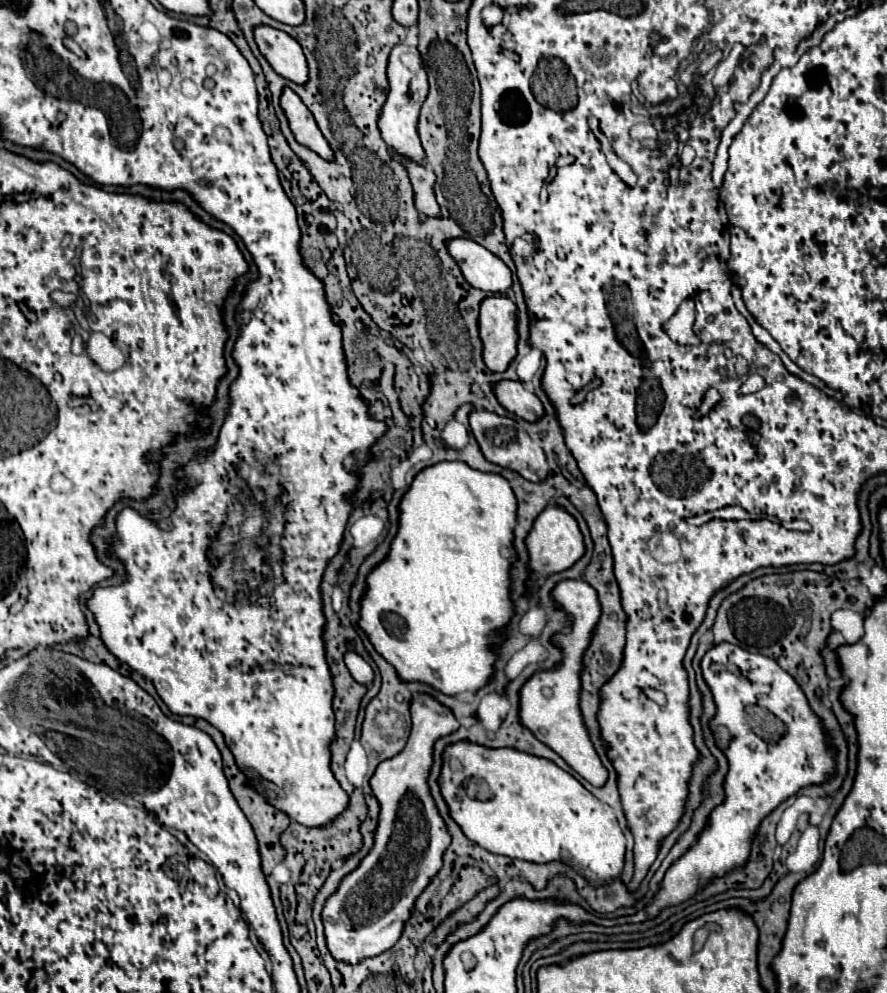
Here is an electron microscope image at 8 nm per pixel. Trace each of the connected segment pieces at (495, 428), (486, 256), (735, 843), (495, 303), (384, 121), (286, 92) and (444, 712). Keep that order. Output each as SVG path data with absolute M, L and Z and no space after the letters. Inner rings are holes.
M475 409L469 413L469 425L471 425L471 433L477 439L481 453L487 461L497 463L501 467L507 467L511 471L517 471L519 475L523 475L525 479L529 479L533 483L545 479L545 473L549 469L545 453L537 443L531 441L531 437L523 431L523 427L515 419L495 415L485 409Z
M457 237L447 239L445 247L449 255L457 261L469 285L487 293L505 291L511 287L511 271L507 269L507 265L479 243L465 237Z
M717 643L703 655L701 673L717 707L713 719L723 723L731 733L731 743L725 751L729 763L723 779L725 799L711 811L707 825L697 835L697 841L665 871L659 891L645 911L629 915L631 923L645 921L647 917L657 915L663 907L689 899L709 879L725 875L733 865L743 865L749 855L749 839L757 831L761 819L801 787L823 783L835 767L833 751L827 747L821 721L809 709L801 687L771 657L743 651L731 643ZM749 703L769 709L785 723L785 729L779 731L777 739L783 731L785 735L777 743L765 743L755 733L749 733L749 727L743 721L743 707Z
M505 295L485 297L479 305L483 361L491 371L505 371L515 357L515 305Z
M405 43L393 47L391 59L387 63L387 81L389 81L387 99L377 115L379 133L391 149L397 149L397 153L405 153L409 159L421 163L425 159L425 153L423 153L421 141L417 137L417 117L419 117L419 109L427 97L429 85L427 85L427 73L425 73L417 47L409 47Z
M285 87L281 93L281 99L279 99L279 105L287 115L289 127L293 131L297 143L315 151L323 159L333 159L333 151L329 149L325 137L317 129L317 123L313 121L313 115L309 113L309 109L305 109L305 105L297 97L297 93L291 91L289 87Z
M417 693L417 697L411 699L409 711L411 711L411 721L413 721L413 731L409 735L405 749L401 753L397 753L395 757L381 761L377 765L373 777L369 779L369 785L381 805L379 821L375 827L375 843L373 843L371 851L361 859L361 863L341 879L337 891L329 895L329 899L325 901L323 911L321 911L329 953L333 955L335 961L343 961L349 965L357 965L359 961L363 961L367 957L385 953L387 949L391 949L397 943L397 939L403 931L403 923L409 919L413 901L419 897L421 889L425 889L425 885L429 885L433 873L437 873L441 869L441 855L451 841L451 837L445 829L445 823L439 817L437 807L429 795L427 775L429 775L429 769L433 763L435 739L457 731L459 721L455 719L455 715L449 707L439 703L429 693Z

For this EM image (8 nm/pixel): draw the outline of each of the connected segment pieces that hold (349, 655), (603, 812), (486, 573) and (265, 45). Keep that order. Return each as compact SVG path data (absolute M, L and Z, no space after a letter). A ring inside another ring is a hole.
M347 651L347 653L345 653L345 665L347 665L347 669L351 671L351 675L353 675L355 681L359 681L359 683L363 683L363 685L367 685L367 683L373 681L373 669L371 669L369 663L367 663L363 657L359 657L355 651Z
M457 741L445 747L443 751L443 765L441 773L437 777L441 795L449 807L451 819L461 827L465 837L469 837L473 843L479 847L523 859L523 861L533 861L533 863L547 863L547 861L563 861L573 865L591 885L603 885L619 877L623 869L623 859L625 859L625 837L621 833L621 827L617 823L617 817L609 805L593 797L573 775L557 767L553 761L523 753L517 749L491 749L473 741ZM465 779L481 779L489 785L493 797L487 801L471 799L467 797L463 789Z
M441 461L441 463L435 463L435 465L421 469L415 475L411 487L407 489L407 493L403 495L403 499L399 503L399 529L397 529L397 535L391 541L389 553L367 575L365 593L359 601L359 607L361 607L359 627L365 631L365 635L373 643L375 651L397 669L401 679L429 683L429 685L433 685L435 689L441 689L447 695L457 695L461 691L477 691L479 687L483 687L489 681L489 675L493 673L493 661L495 661L495 655L489 651L489 645L501 641L499 629L509 621L509 617L513 613L511 601L509 601L509 563L515 555L513 545L511 545L513 525L515 525L515 519L517 519L515 511L517 511L517 499L513 497L513 491L511 491L511 485L509 485L507 479L503 479L501 475L495 475L495 473L471 469L463 461Z
M257 25L253 29L253 35L259 51L269 61L275 73L293 83L299 85L305 83L305 73L307 73L305 55L301 53L301 45L297 45L293 37L269 25Z

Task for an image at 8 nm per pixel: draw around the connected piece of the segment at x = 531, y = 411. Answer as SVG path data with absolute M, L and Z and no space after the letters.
M497 381L493 383L493 393L497 401L517 417L525 421L537 421L543 415L543 405L521 381Z

